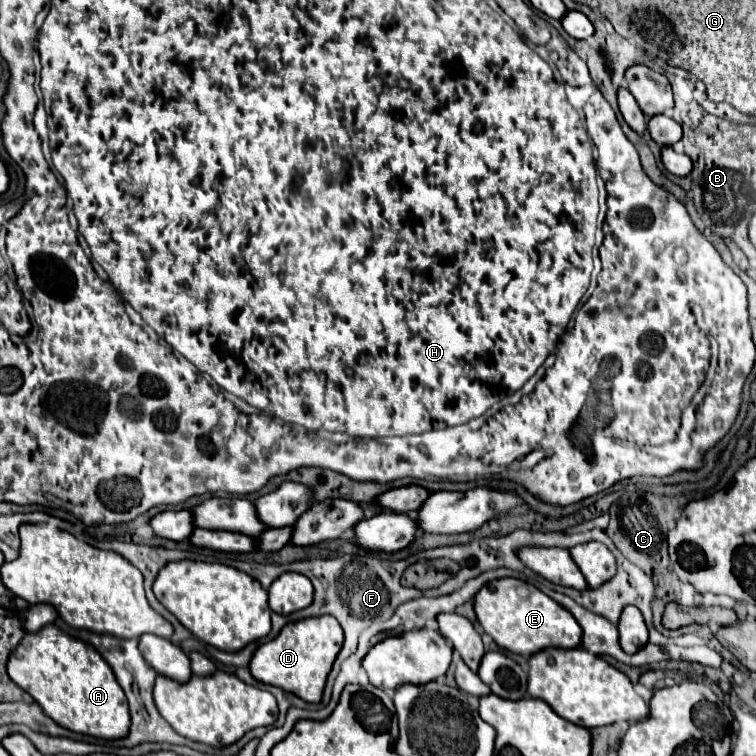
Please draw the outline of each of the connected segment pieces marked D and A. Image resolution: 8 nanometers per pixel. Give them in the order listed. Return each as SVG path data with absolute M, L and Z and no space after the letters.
M321 615L301 619L297 623L287 623L275 639L261 645L251 657L249 671L261 683L269 683L283 691L289 691L307 703L319 703L327 675L341 645L343 645L343 629L335 617Z
M47 625L39 633L25 633L21 643L11 653L7 671L9 671L9 677L21 689L25 689L41 705L41 709L45 709L45 713L51 719L55 719L59 725L63 725L71 731L101 737L101 739L121 739L129 733L131 721L129 721L127 699L125 699L125 693L119 687L119 683L115 681L115 675L113 675L111 667L107 665L107 661L103 661L103 657L97 653L97 649L91 649L91 645L87 645L85 641L63 633L55 625Z

